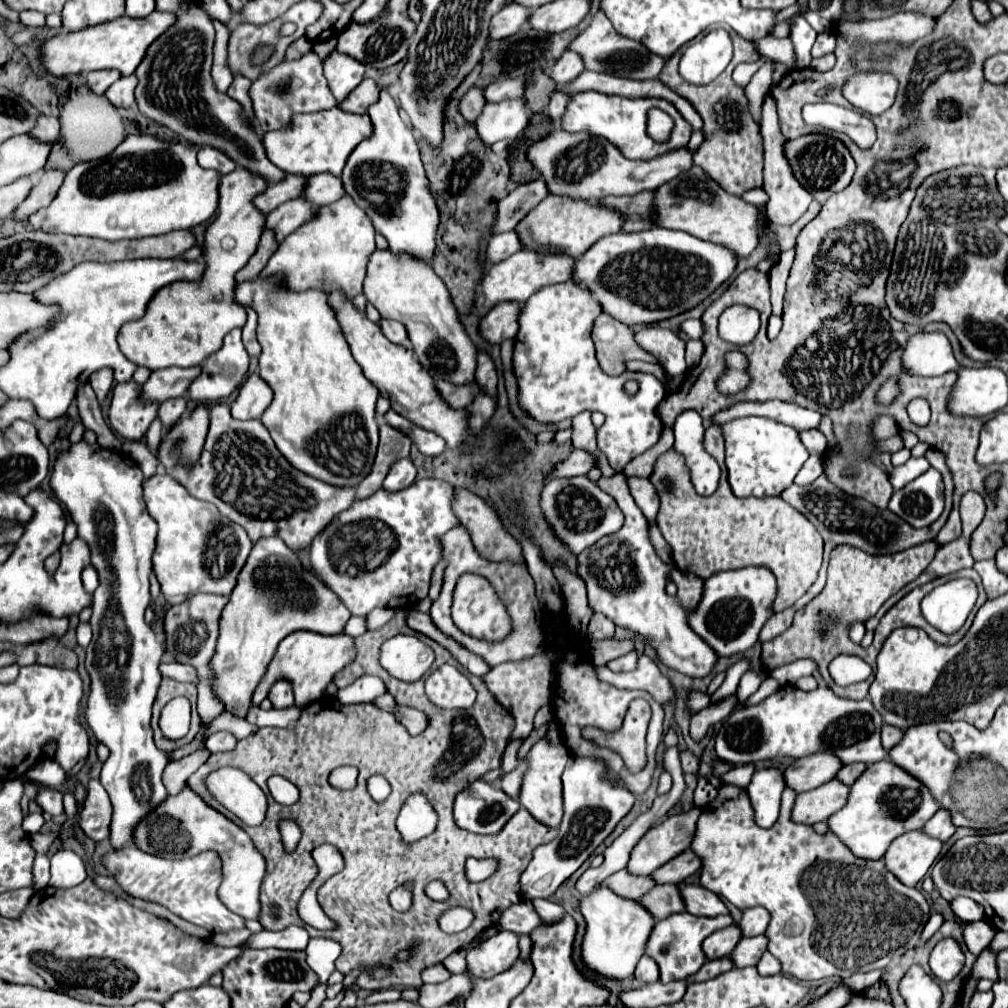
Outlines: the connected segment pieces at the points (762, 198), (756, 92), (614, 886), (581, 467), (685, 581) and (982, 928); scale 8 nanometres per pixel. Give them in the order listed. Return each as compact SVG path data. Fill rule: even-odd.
M754 188L750 192L744 192L742 200L746 200L748 204L754 204L754 206L760 206L760 204L768 202L768 194L762 188Z
M770 60L766 62L750 80L750 84L746 86L746 96L750 100L750 112L754 116L756 122L760 122L760 108L762 108L762 102L764 102L764 96L766 92L770 90L770 84L772 84L772 74L776 70L776 60Z
M626 870L614 872L604 882L600 882L596 888L610 888L614 894L630 900L638 900L644 896L650 888L654 888L656 882L650 876L630 876Z
M574 450L566 460L560 460L550 476L546 478L572 478L572 476L582 476L588 474L588 470L594 466L594 458L586 454L584 450Z
M672 566L672 570L670 570L670 580L678 586L676 596L682 604L682 608L686 612L690 612L690 608L694 608L694 604L698 604L698 600L702 596L704 580L698 580L698 576L694 576L690 572L682 572L676 566Z
M986 920L970 922L970 924L966 924L962 928L962 932L964 932L964 944L968 946L968 950L972 954L982 952L982 946L986 946L994 938L994 934L996 934L996 930Z

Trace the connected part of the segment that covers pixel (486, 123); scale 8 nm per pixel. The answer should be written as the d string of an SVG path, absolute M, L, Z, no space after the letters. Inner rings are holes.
M504 100L502 104L486 104L480 120L476 118L474 128L482 144L492 146L498 140L518 140L528 126L532 112L526 108L524 100Z

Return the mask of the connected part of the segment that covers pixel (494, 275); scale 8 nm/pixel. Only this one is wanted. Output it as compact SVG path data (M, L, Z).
M518 250L510 258L490 266L486 276L480 282L480 294L476 298L476 308L484 316L490 308L494 308L500 302L526 302L534 292L538 292L544 286L566 282L572 278L574 258L570 256L554 256L554 254L536 254L532 250Z

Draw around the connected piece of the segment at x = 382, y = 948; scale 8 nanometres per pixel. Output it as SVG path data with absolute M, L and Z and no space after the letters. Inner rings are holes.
M394 610L394 618L386 626L382 626L382 628L378 628L374 632L364 632L362 636L358 636L354 640L356 658L344 670L340 670L334 676L334 682L354 682L358 676L364 676L364 674L380 676L384 680L388 692L396 698L398 704L412 706L412 708L418 708L418 710L426 712L430 724L428 724L428 728L420 736L414 738L408 732L404 732L404 726L398 724L396 718L390 712L384 712L384 710L380 710L374 704L348 704L348 706L344 706L344 704L336 702L334 698L316 700L314 704L308 704L302 710L302 716L298 718L298 722L296 722L296 726L292 730L288 730L288 728L260 728L260 732L256 732L254 736L240 740L238 746L230 754L214 754L212 758L208 758L208 762L196 774L192 774L190 780L188 780L188 784L194 786L194 792L200 792L200 796L206 798L206 788L204 788L206 776L212 770L218 770L218 768L224 768L224 766L234 766L234 768L244 770L256 784L262 786L262 790L266 792L266 798L268 798L266 818L256 828L250 828L250 826L244 824L244 830L250 834L250 838L254 840L256 848L266 858L266 876L264 876L262 894L260 894L260 900L262 900L260 922L262 922L262 926L266 930L284 930L284 928L296 924L296 926L306 928L310 932L310 936L326 936L326 938L332 938L332 940L340 942L342 944L342 956L336 960L336 970L340 970L342 974L348 974L354 968L360 970L360 968L368 968L368 966L374 966L374 964L388 964L392 970L390 970L390 974L384 980L372 980L366 970L360 970L360 976L356 978L356 984L358 984L358 988L366 988L366 990L384 990L384 988L390 988L390 986L392 988L394 986L420 988L422 986L420 972L426 966L434 966L434 964L442 962L446 956L450 956L452 952L460 950L464 944L472 942L482 930L494 926L494 922L496 922L496 918L498 918L502 908L506 910L512 904L518 904L522 900L520 874L530 864L534 848L540 846L540 844L546 844L546 842L550 842L550 840L554 840L558 836L556 828L550 830L550 828L546 828L542 824L536 824L536 832L500 832L500 836L474 836L474 834L470 834L470 832L466 832L466 830L462 830L462 828L458 828L454 824L454 818L452 818L454 796L460 790L468 788L472 782L480 780L486 772L496 770L496 768L502 766L502 752L504 752L504 748L506 748L506 744L508 744L508 740L512 736L514 718L488 692L488 688L482 682L482 678L472 676L472 674L470 674L470 680L472 680L474 688L478 690L478 698L476 698L474 706L468 708L468 710L442 710L436 704L432 704L428 700L428 696L424 694L424 678L418 680L418 682L402 682L402 680L392 678L380 666L378 654L380 654L382 642L386 642L388 638L392 638L396 634L414 634L414 636L418 636L418 632L414 632L414 630L410 630L406 626L406 612L402 612L402 610ZM344 764L356 766L360 770L358 786L354 790L348 790L348 792L336 790L336 788L332 788L328 784L330 772L334 768L338 768L338 766L344 766ZM274 774L284 776L286 780L290 780L300 790L300 798L298 798L296 804L282 806L282 804L278 804L270 796L270 790L268 790L266 782ZM372 774L384 774L388 778L388 782L392 784L392 794L382 804L374 802L368 796L368 792L366 792L366 780ZM418 790L422 790L428 796L428 800L434 804L434 810L438 812L438 828L436 828L434 834L426 836L426 840L420 840L418 844L408 844L406 846L406 844L402 844L402 840L398 836L396 816L398 816L406 796L410 796L410 794L414 794ZM282 818L292 818L302 828L302 840L300 840L298 848L292 854L288 854L284 850L282 840L280 840L278 822ZM324 842L332 842L334 846L338 846L342 856L344 856L344 860L346 860L346 868L338 876L332 876L330 880L326 880L326 884L318 892L320 906L324 908L326 916L336 922L334 930L316 930L316 928L308 926L306 922L302 922L302 918L298 916L298 910L296 910L298 900L300 900L304 888L310 884L310 880L314 880L314 876L318 872L318 868L314 864L314 858L312 858L312 850L316 846L324 844ZM470 856L476 856L476 858L498 858L502 862L502 866L494 874L494 878L488 878L488 880L484 880L480 884L472 884L464 876L464 862ZM408 880L414 882L414 904L410 906L410 910L400 914L400 912L394 912L394 908L390 906L388 894L396 886L400 886L400 884L404 884ZM432 880L442 880L446 884L446 888L450 890L450 898L446 902L434 902L434 900L430 900L424 894L424 886L428 882L432 882ZM454 906L470 908L474 912L474 922L464 932L460 932L460 934L446 934L446 932L440 930L438 918L440 918L442 912L446 912L446 910L450 910ZM414 942L422 942L422 944L416 950L412 950ZM400 950L412 952L412 960L408 960L408 962L394 962L394 956Z

